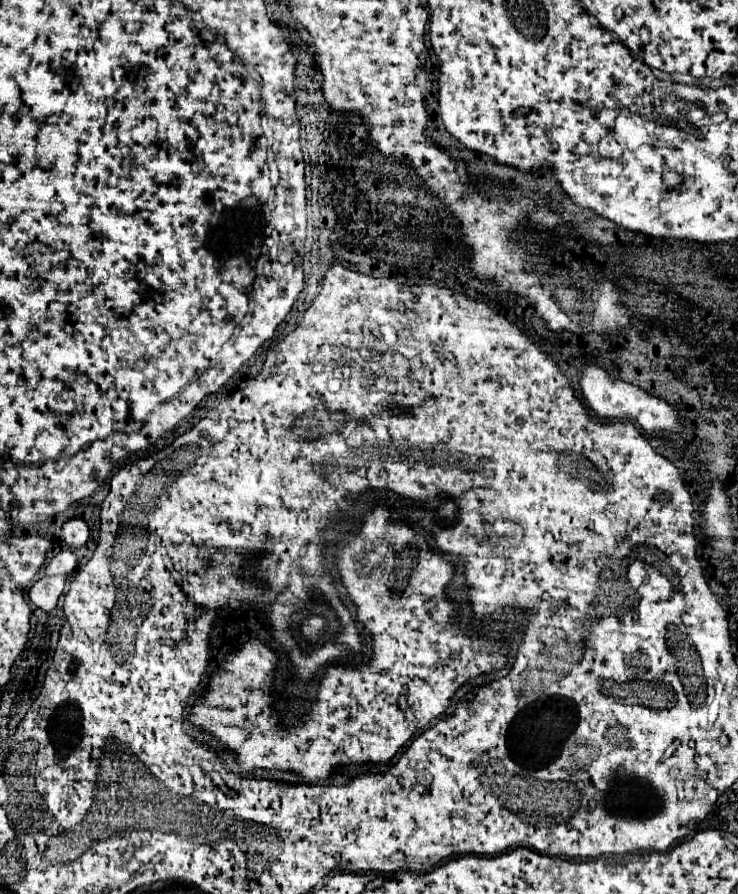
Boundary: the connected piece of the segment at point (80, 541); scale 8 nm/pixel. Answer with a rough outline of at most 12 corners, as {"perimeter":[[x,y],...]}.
{"perimeter":[[72,518],[62,528],[62,540],[78,550],[88,540],[88,524]]}

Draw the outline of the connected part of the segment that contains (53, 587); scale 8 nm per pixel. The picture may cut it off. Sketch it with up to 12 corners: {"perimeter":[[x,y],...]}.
{"perimeter":[[42,576],[28,592],[44,612],[56,608],[66,576]]}

